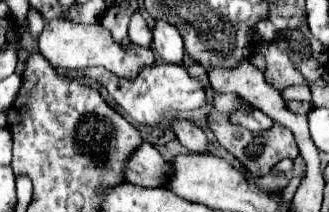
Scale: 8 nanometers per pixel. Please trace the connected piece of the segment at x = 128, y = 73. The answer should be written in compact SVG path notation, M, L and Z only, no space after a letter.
M54 18L44 26L44 32L38 38L40 54L56 68L56 70L82 70L82 68L92 68L92 66L102 66L116 76L134 80L138 72L144 66L152 66L155 62L155 55L150 48L142 48L136 44L128 44L124 48L120 42L112 38L112 34L102 28L100 24L86 26L86 24L74 24L66 18Z

